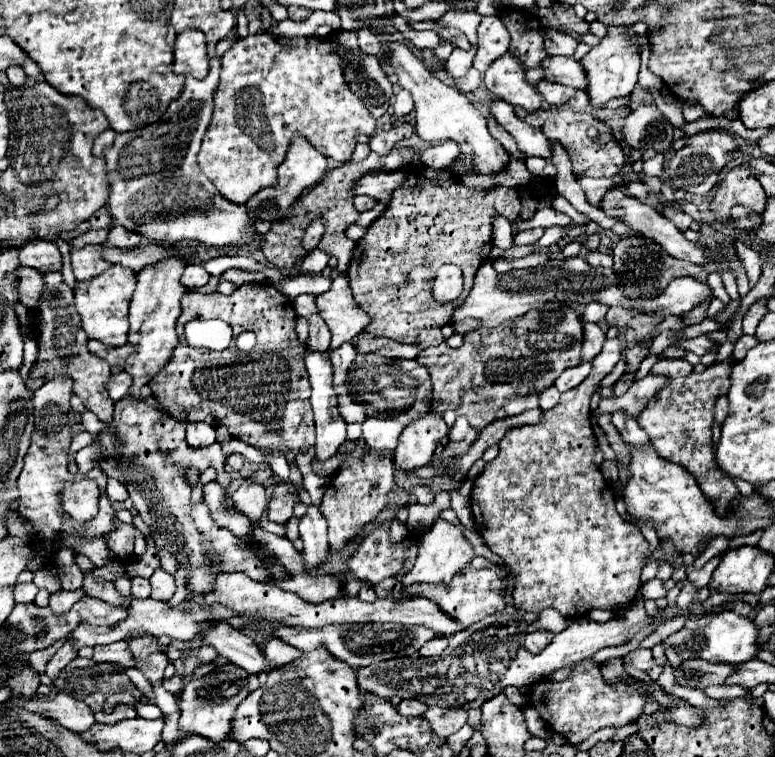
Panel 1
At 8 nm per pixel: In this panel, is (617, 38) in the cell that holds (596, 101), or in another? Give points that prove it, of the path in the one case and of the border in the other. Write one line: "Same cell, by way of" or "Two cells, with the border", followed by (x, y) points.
Same cell, by way of (602, 61)

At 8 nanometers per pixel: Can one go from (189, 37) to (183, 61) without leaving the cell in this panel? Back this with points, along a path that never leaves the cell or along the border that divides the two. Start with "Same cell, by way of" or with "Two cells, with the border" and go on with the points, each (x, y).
Same cell, by way of (192, 50)

